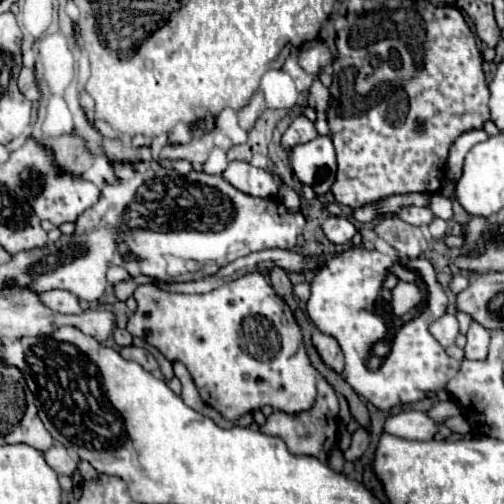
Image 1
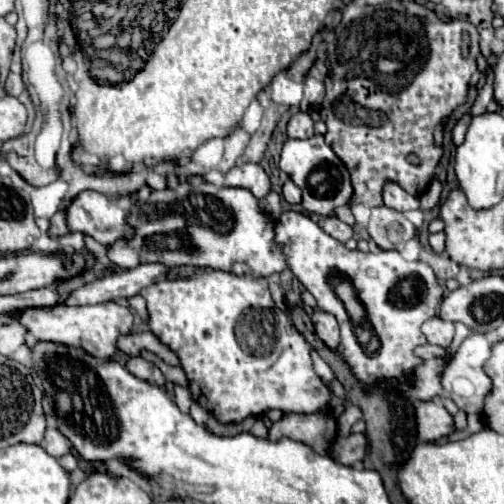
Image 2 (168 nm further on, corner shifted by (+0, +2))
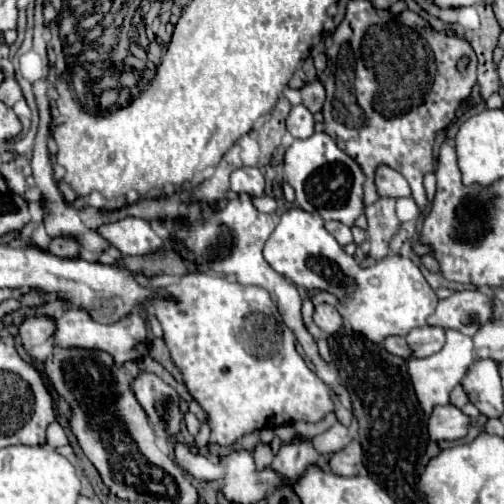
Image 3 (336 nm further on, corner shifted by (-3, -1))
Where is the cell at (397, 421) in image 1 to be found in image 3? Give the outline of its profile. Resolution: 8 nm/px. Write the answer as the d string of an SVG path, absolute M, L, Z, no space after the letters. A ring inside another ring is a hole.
M437 406L429 418L429 438L433 442L439 440L459 440L467 436L469 426L479 426L481 430L487 424L487 416L479 414L475 420L463 414L457 406Z

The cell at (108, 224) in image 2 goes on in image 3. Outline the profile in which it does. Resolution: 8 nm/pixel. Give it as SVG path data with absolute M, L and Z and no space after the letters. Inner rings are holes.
M125 218L115 224L105 224L99 234L117 246L123 256L149 256L163 250L165 242L141 218Z

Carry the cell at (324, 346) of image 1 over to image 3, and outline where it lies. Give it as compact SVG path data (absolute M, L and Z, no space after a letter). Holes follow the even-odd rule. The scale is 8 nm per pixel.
M319 304L315 306L315 312L313 312L313 320L315 324L321 328L321 332L325 332L327 336L335 334L339 328L341 328L341 314L337 312L335 306L329 306L329 304Z

